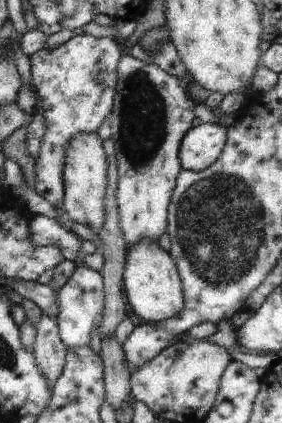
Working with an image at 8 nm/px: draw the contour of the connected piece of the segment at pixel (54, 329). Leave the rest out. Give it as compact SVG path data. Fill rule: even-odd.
M46 314L38 328L35 357L54 391L65 373L69 346L63 341L59 322Z

